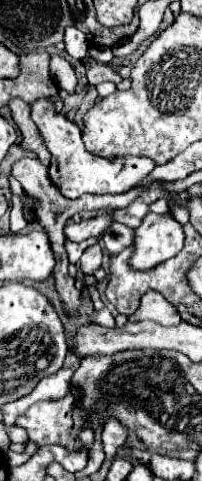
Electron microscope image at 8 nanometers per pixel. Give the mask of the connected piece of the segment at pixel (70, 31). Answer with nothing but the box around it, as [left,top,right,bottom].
[64,26,88,60]

